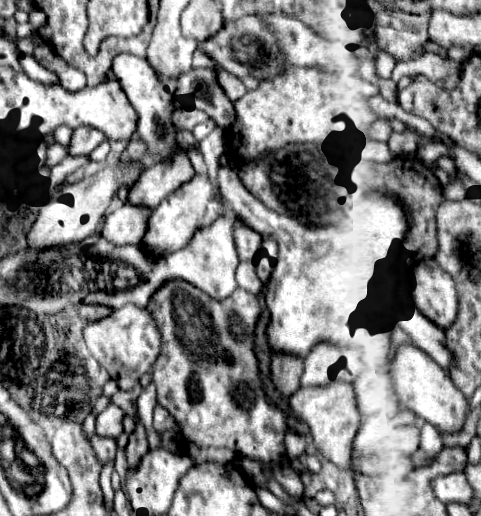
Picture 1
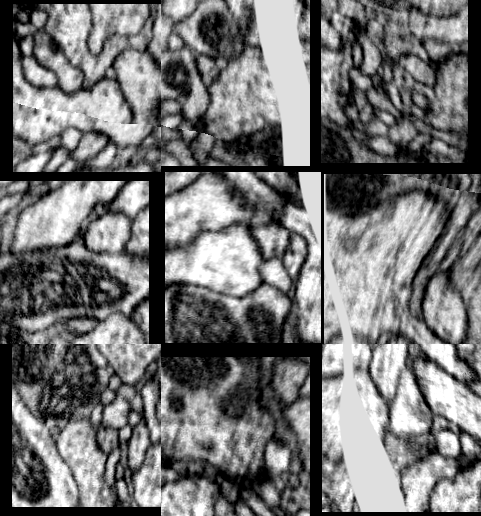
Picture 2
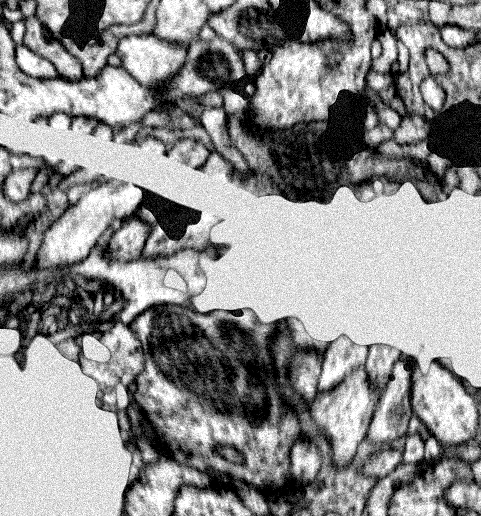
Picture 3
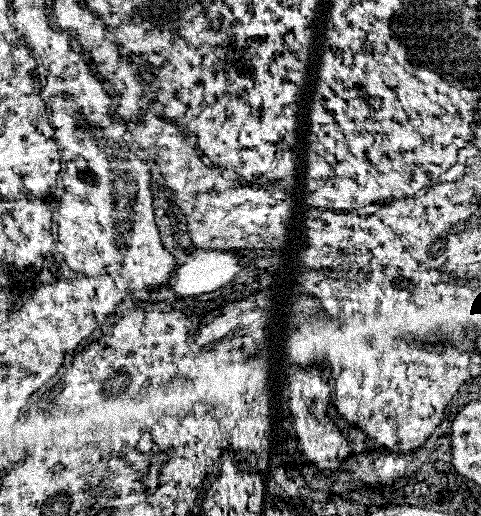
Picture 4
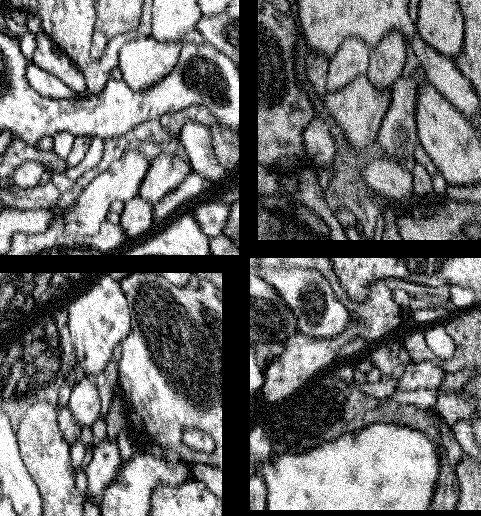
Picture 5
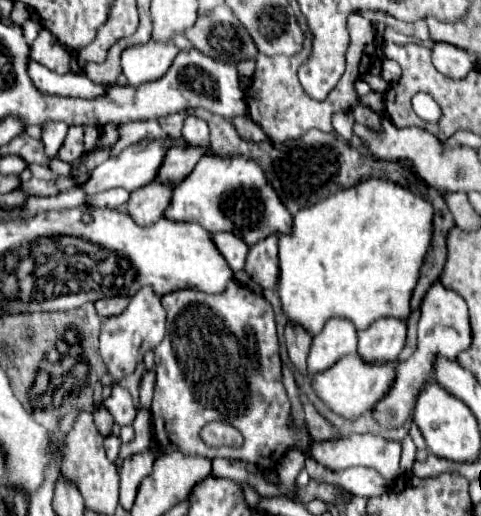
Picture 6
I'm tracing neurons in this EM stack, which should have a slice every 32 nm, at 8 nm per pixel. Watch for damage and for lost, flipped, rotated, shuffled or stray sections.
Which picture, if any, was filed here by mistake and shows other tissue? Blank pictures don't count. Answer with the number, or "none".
4

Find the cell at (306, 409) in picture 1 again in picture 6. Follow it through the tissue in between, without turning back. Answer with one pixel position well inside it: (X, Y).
(353, 387)

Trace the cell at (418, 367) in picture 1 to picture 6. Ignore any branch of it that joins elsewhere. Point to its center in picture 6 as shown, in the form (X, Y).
(449, 428)

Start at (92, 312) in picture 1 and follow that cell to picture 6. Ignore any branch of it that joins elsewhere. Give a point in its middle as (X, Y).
(108, 307)

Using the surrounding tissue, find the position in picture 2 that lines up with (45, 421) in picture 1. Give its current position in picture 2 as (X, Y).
(50, 421)

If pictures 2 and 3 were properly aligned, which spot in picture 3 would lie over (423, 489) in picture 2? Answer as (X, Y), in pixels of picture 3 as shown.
(384, 502)

